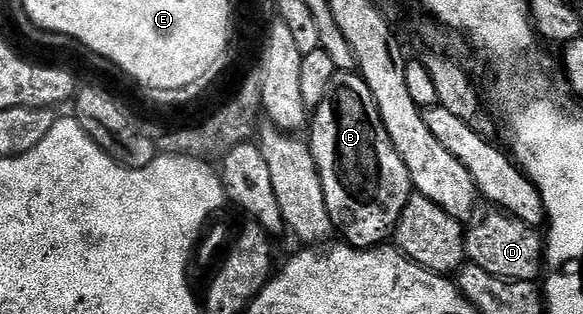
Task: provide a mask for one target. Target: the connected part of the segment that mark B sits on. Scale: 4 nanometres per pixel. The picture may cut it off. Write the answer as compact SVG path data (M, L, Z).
M337 72L329 84L329 92L325 92L325 100L313 111L310 130L309 145L338 237L356 250L369 250L386 243L399 223L413 187L405 160L397 156L385 124L381 124L381 112L377 112L369 84L358 73Z

